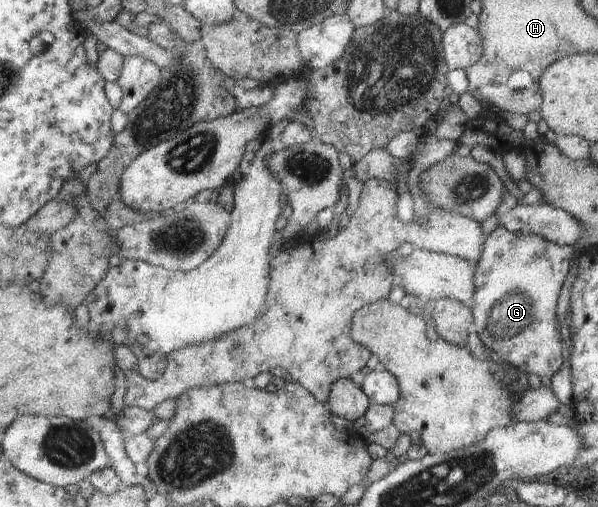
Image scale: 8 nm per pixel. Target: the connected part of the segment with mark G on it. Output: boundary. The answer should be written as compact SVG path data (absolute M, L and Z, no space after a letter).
M497 226L486 236L480 260L475 265L475 295L469 308L472 310L473 331L488 351L495 352L506 364L521 373L533 373L543 387L549 387L550 379L566 362L567 350L559 338L557 325L557 295L574 253L571 246L557 246L534 234L510 233Z

